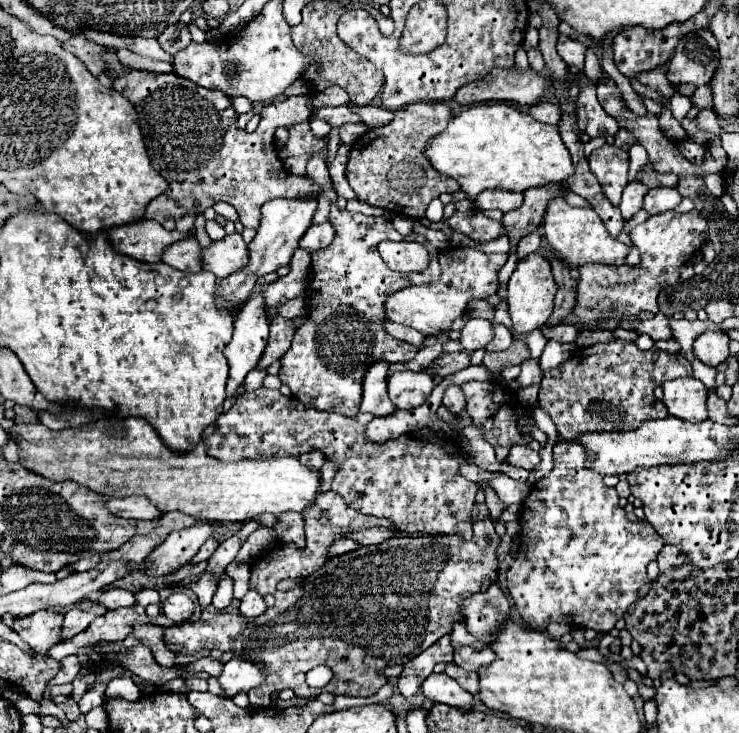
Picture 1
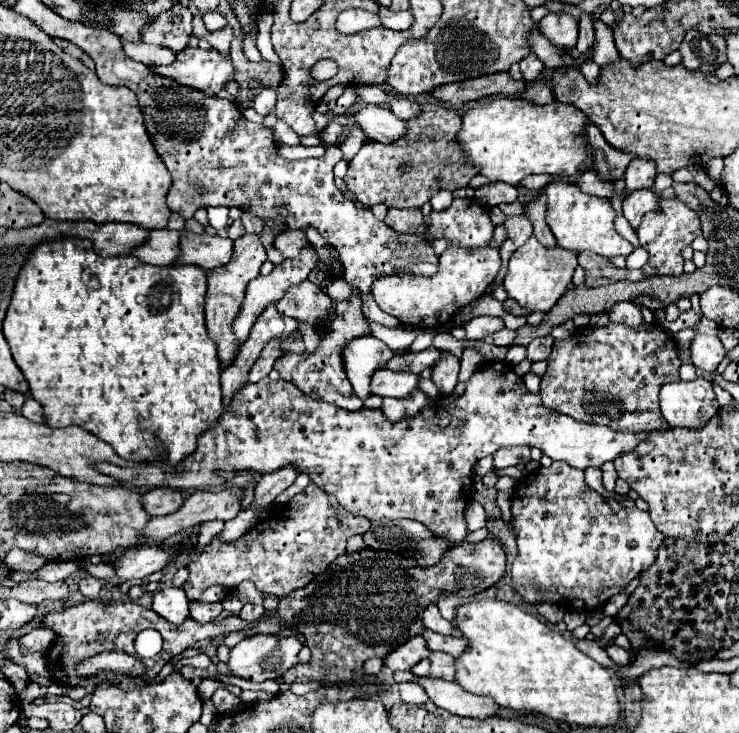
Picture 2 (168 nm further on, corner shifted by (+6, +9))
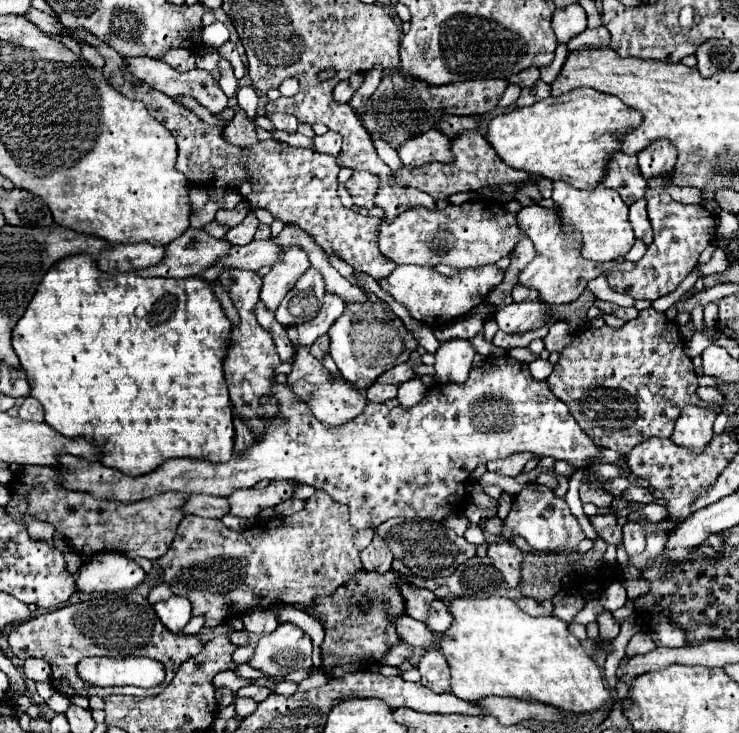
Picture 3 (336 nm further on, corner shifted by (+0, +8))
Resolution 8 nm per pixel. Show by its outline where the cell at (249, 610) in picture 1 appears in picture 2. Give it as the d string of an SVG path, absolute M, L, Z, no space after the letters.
M247 603L247 605L239 611L239 617L241 617L243 621L249 621L249 623L259 621L263 615L265 615L263 605L253 605L253 603Z

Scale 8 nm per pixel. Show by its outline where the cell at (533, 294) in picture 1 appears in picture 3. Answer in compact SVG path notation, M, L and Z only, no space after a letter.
M543 206L521 208L517 212L517 224L531 238L531 242L535 244L535 252L537 252L535 258L521 270L519 284L527 286L527 288L535 288L539 292L541 302L547 302L547 304L573 302L585 290L589 280L601 276L603 272L611 272L611 270L630 271L636 266L636 263L630 261L597 264L597 262L585 260L579 254L577 236L569 236L569 238L565 236L561 222L559 222L559 216L551 208L543 208Z

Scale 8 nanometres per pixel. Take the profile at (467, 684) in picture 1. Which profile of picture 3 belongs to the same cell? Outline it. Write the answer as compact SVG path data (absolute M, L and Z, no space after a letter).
M429 650L419 662L421 684L433 692L451 692L451 670L449 662L439 650Z

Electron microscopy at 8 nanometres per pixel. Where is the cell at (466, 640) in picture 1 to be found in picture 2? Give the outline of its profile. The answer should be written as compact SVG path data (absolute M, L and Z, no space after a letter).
M429 603L427 609L423 611L423 625L425 629L431 629L431 631L437 631L441 635L453 635L453 625L449 621L445 621L441 615L439 615L439 609L437 605Z

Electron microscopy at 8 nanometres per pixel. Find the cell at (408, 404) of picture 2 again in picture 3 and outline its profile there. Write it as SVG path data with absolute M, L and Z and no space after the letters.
M413 378L409 382L403 382L399 386L399 396L397 396L399 406L401 408L411 408L413 404L417 404L425 396L425 392L427 392L427 388L421 384L419 378Z

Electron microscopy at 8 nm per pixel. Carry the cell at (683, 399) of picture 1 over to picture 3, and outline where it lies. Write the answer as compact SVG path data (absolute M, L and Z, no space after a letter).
M687 404L677 418L671 440L675 444L693 448L695 452L701 452L701 448L705 448L705 444L713 436L715 418L717 418L717 412L713 408Z

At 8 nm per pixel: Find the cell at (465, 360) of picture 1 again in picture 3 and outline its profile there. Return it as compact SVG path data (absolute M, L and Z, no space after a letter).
M401 362L397 366L393 366L391 370L387 370L385 374L381 374L381 378L377 378L377 382L383 382L383 384L401 384L401 382L407 382L411 378L415 378L415 370L407 364L407 362Z

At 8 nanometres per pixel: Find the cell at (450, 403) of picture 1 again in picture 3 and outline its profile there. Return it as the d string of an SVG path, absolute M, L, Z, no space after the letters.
M447 340L435 352L435 378L441 384L461 384L473 368L475 350L467 340Z

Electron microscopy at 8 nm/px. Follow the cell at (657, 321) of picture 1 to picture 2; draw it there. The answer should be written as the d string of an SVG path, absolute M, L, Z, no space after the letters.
M621 301L621 303L617 303L615 307L611 307L611 311L609 311L607 315L609 315L611 321L623 323L623 325L629 325L629 327L639 327L639 323L643 321L639 307L633 305L631 301Z

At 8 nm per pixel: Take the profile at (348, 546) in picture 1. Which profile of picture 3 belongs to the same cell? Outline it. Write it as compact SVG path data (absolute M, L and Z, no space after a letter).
M375 536L373 542L361 552L361 562L363 562L365 570L385 572L385 570L391 568L393 554L389 552L389 546L385 544L385 540L381 540L379 536Z

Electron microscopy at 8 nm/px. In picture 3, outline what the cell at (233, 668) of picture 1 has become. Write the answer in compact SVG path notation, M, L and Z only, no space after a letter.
M279 624L275 632L259 638L249 666L269 678L309 670L311 650L311 640L301 628L293 624Z

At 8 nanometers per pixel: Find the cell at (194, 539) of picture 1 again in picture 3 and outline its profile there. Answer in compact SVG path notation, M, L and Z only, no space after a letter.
M103 552L81 566L75 578L79 592L119 592L133 590L145 580L145 570L129 556L119 552Z

